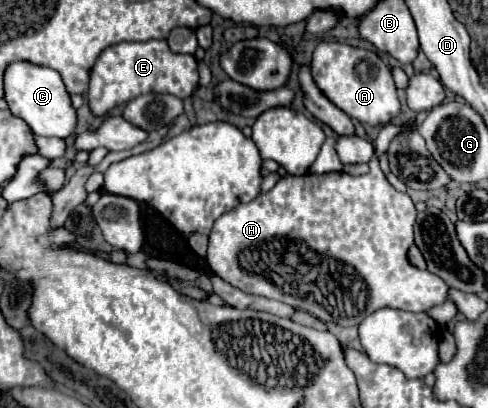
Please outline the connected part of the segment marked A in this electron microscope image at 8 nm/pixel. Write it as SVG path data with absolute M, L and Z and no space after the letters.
M321 42L311 60L311 74L319 90L347 116L367 126L387 124L399 114L397 88L393 84L389 66L373 52L341 42Z

